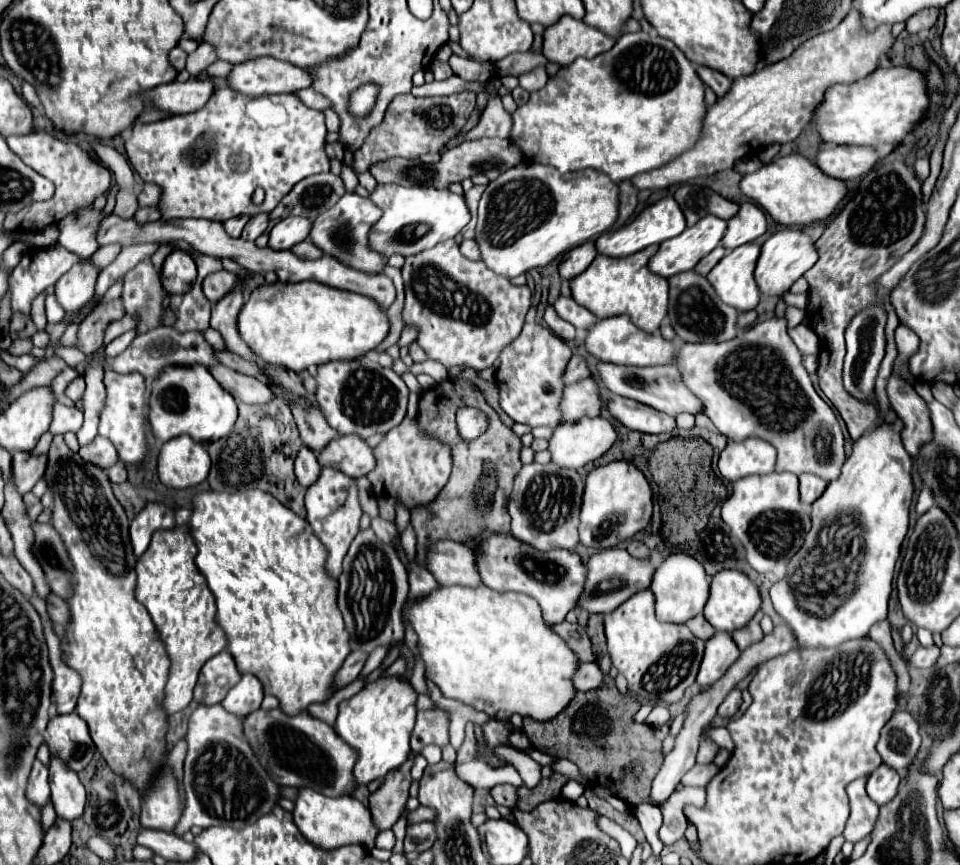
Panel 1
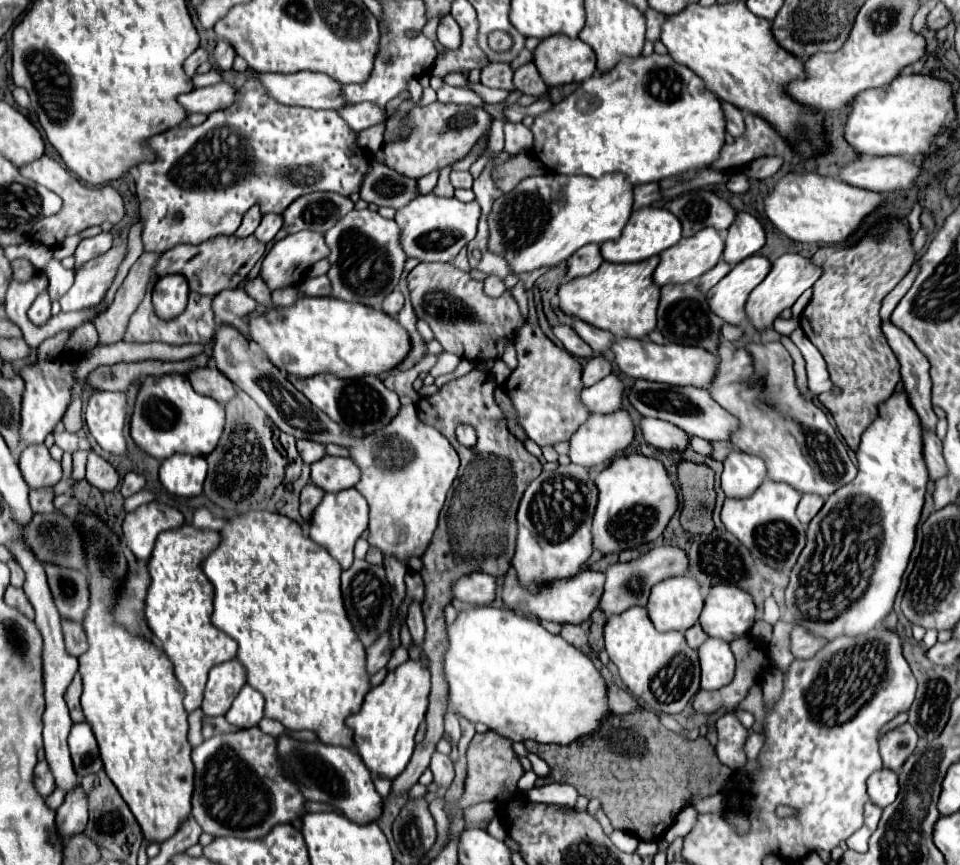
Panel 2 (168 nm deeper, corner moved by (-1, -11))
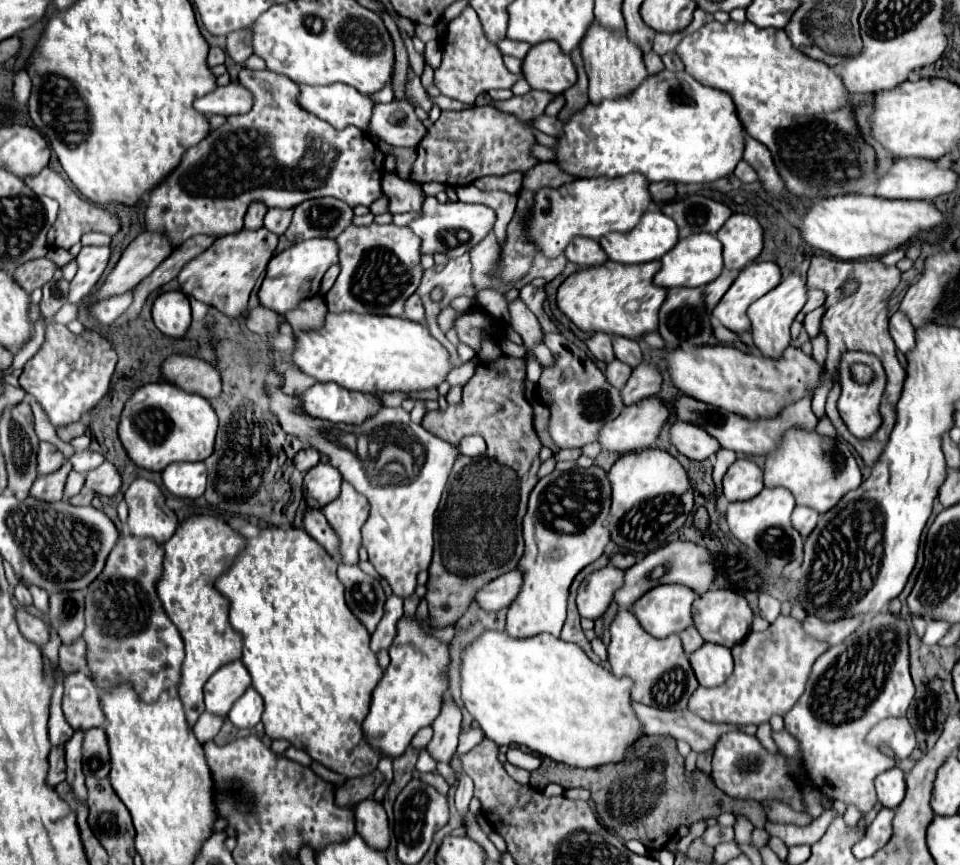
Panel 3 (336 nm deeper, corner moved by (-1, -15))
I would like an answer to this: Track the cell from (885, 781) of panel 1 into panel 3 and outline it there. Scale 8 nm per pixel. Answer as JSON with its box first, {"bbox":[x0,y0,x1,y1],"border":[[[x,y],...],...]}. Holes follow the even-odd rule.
{"bbox":[875,766,905,808],"border":[[[895,766],[877,776],[875,788],[877,788],[877,798],[885,808],[897,808],[905,798],[905,776]]]}

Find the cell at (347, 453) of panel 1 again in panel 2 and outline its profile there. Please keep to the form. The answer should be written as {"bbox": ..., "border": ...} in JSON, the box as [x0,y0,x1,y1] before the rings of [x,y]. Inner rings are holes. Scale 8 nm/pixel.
{"bbox":[311,456,361,492],"border":[[[323,456],[311,466],[311,482],[323,488],[325,492],[337,492],[353,488],[361,478],[359,466],[351,458],[341,456]]]}

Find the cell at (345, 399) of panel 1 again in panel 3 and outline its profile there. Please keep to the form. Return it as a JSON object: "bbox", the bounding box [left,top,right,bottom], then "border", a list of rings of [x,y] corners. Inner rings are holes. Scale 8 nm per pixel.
{"bbox":[301,382,381,424],"border":[[[333,382],[313,384],[301,394],[301,402],[309,416],[343,424],[361,424],[381,408],[377,396],[351,392]]]}

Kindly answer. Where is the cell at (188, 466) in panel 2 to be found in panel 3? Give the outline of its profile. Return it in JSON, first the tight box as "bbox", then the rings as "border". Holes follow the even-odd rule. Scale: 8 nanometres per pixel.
{"bbox":[163,462,207,498],"border":[[[175,462],[163,470],[165,488],[179,498],[199,498],[205,492],[207,472],[203,462]]]}

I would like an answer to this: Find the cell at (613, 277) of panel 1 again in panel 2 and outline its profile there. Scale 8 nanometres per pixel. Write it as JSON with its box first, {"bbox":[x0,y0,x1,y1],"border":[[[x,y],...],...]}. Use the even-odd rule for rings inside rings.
{"bbox":[559,256,659,338],"border":[[[659,256],[643,260],[637,264],[609,264],[603,262],[597,272],[563,282],[559,288],[561,310],[587,324],[611,332],[613,336],[645,338],[657,326],[657,306],[659,306],[659,286],[653,284],[653,270],[659,264]]]}

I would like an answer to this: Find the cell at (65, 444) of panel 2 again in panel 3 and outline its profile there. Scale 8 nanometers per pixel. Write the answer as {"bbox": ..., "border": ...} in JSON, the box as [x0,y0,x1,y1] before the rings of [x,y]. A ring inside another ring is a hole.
{"bbox":[71,450,105,474],"border":[[[91,450],[77,452],[77,454],[71,458],[73,470],[77,470],[77,472],[81,472],[81,474],[87,474],[89,470],[101,466],[103,462],[105,462],[105,456],[99,454],[99,452],[91,452]]]}

